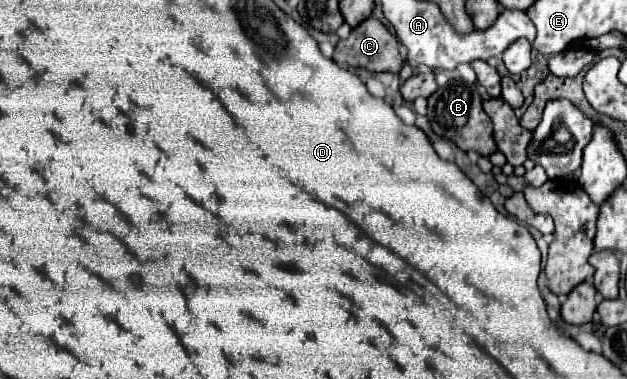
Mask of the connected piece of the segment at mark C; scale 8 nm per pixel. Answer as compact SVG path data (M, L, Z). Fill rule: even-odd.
M373 16L353 28L349 38L335 46L333 60L369 72L391 74L399 74L405 62L399 54L399 40Z

